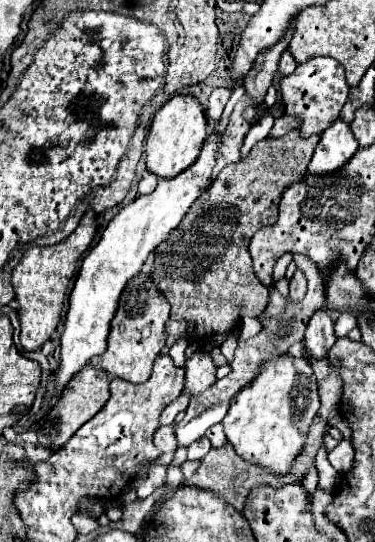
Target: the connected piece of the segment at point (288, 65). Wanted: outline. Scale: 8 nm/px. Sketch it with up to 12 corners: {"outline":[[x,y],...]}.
{"outline":[[286,50],[280,58],[278,72],[288,76],[296,70],[294,56]]}

